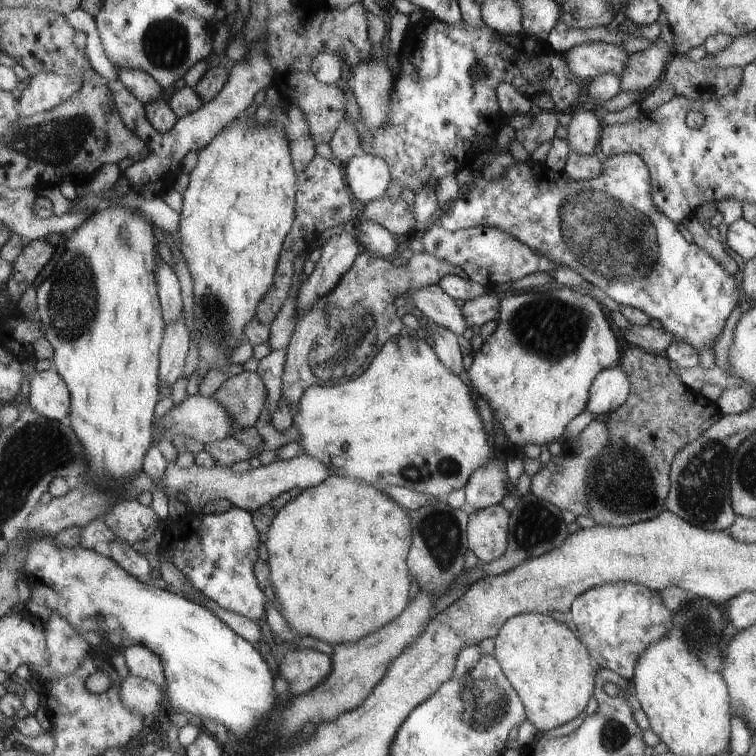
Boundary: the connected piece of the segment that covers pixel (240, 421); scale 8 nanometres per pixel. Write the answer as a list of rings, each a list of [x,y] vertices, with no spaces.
[[[243,371],[223,382],[212,397],[232,412],[238,429],[245,429],[255,426],[268,394],[256,371]]]

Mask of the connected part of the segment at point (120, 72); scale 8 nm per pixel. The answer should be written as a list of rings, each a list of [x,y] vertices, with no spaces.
[[[116,67],[118,80],[143,104],[161,99],[162,86],[146,71],[128,67]]]

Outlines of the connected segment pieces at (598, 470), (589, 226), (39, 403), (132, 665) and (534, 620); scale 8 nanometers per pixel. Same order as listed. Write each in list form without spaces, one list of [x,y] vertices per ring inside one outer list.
[[[628,348],[620,364],[628,376],[631,389],[624,404],[609,413],[607,420],[611,434],[609,445],[593,458],[588,476],[589,514],[598,524],[625,527],[657,517],[666,510],[669,490],[672,488],[672,464],[677,452],[696,440],[721,420],[722,414],[716,402],[707,399],[698,390],[687,387],[668,366],[668,360],[640,348]]]
[[[622,153],[613,157],[603,158],[602,174],[598,178],[589,181],[575,181],[571,179],[565,171],[552,170],[545,163],[533,162],[531,159],[525,162],[516,161],[513,166],[506,170],[505,177],[499,182],[486,182],[481,174],[477,174],[473,180],[471,187],[462,192],[448,207],[444,207],[435,217],[434,224],[438,224],[449,231],[467,229],[470,227],[485,226],[490,228],[501,228],[509,232],[515,239],[521,243],[527,244],[530,248],[537,250],[542,256],[547,256],[550,260],[556,261],[559,266],[566,266],[572,270],[578,271],[591,285],[598,286],[600,290],[606,293],[606,296],[612,298],[620,305],[628,305],[643,310],[651,319],[656,318],[661,322],[662,328],[671,336],[672,341],[685,342],[693,346],[698,352],[713,348],[714,342],[722,330],[728,316],[732,314],[732,310],[740,304],[741,287],[735,275],[731,275],[714,258],[709,251],[704,250],[697,244],[690,244],[682,238],[682,234],[678,231],[677,223],[672,222],[661,210],[658,210],[656,202],[652,196],[652,182],[649,167],[645,160],[636,153]]]
[[[54,367],[32,375],[28,407],[38,414],[55,421],[66,420],[72,404],[70,396],[65,379]]]
[[[132,645],[123,654],[130,675],[149,680],[162,689],[166,686],[164,664],[148,647]]]
[[[522,613],[510,617],[495,637],[493,651],[502,670],[524,702],[528,720],[540,733],[576,718],[592,698],[594,674],[590,654],[574,628],[548,614]]]

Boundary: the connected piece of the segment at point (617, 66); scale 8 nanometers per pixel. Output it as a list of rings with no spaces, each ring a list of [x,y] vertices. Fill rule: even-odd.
[[[585,42],[564,53],[568,68],[578,78],[593,78],[604,73],[620,77],[625,73],[629,55],[620,45],[603,42]]]

